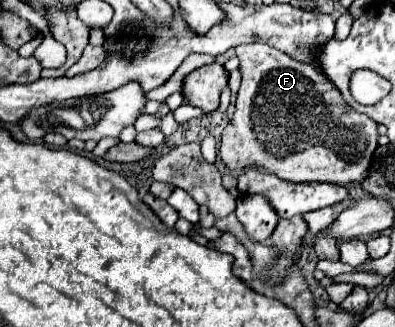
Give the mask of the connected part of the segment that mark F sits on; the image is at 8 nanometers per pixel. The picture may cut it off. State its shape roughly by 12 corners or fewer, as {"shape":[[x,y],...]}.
{"shape":[[236,46],[230,172],[360,182],[376,122],[316,66]]}

